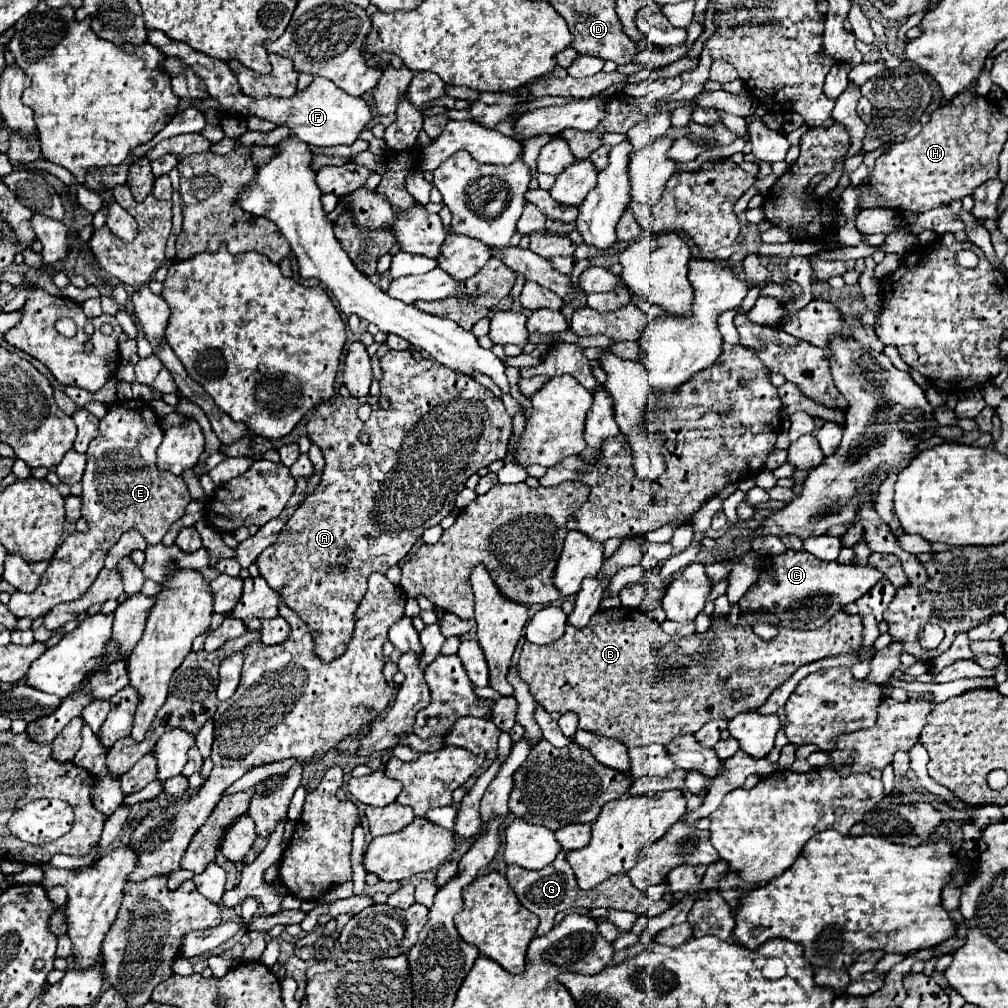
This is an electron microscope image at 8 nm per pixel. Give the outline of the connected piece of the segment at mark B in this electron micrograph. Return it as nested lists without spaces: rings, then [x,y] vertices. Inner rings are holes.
[[[618,607],[598,611],[586,629],[566,625],[566,633],[550,645],[526,641],[518,669],[520,677],[530,685],[534,699],[548,713],[572,711],[578,715],[578,729],[618,739],[630,749],[650,743],[666,745],[680,733],[696,733],[712,719],[730,721],[746,709],[758,709],[798,667],[824,657],[858,651],[860,635],[860,617],[844,611],[838,611],[816,631],[778,629],[778,635],[770,641],[760,639],[742,617],[738,625],[730,625],[730,621],[722,617],[714,619],[704,635],[692,635],[680,641],[680,651],[686,657],[684,663],[700,669],[700,675],[694,675],[694,679],[666,675],[658,681],[644,681],[640,655],[646,653],[648,645],[668,645],[670,639],[642,609]],[[694,689],[696,705],[690,705],[688,701]],[[736,689],[746,693],[742,701],[730,697]]]

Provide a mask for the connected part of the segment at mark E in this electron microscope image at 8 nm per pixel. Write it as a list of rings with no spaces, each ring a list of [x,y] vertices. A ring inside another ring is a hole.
[[[130,399],[116,401],[108,407],[108,415],[100,419],[100,433],[86,451],[88,463],[82,477],[82,517],[88,521],[90,529],[88,533],[74,531],[66,537],[34,593],[12,593],[10,603],[6,605],[12,615],[18,619],[36,619],[46,615],[58,603],[78,599],[98,577],[108,549],[118,543],[120,535],[128,529],[140,531],[148,545],[162,541],[170,525],[184,515],[190,495],[182,477],[158,471],[156,449],[160,441],[160,421],[150,403]]]

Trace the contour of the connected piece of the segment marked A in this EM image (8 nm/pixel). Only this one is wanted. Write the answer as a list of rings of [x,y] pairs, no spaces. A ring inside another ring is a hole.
[[[388,351],[382,359],[380,359],[380,365],[382,365],[382,379],[380,379],[380,391],[382,395],[386,395],[390,399],[390,407],[388,409],[380,409],[378,407],[378,397],[364,397],[362,401],[356,399],[356,397],[334,397],[332,401],[326,401],[322,405],[318,405],[312,413],[312,417],[308,419],[306,423],[306,433],[308,433],[308,439],[320,447],[322,455],[324,455],[324,461],[326,461],[326,467],[324,467],[324,473],[322,473],[322,483],[318,485],[318,489],[306,497],[306,501],[294,511],[294,515],[288,519],[288,523],[284,525],[282,533],[278,535],[276,543],[270,545],[268,549],[264,549],[256,561],[258,569],[260,569],[260,575],[274,583],[272,587],[278,589],[282,601],[298,613],[298,617],[310,627],[315,640],[314,653],[318,653],[324,661],[334,661],[338,655],[342,655],[346,651],[346,641],[350,641],[352,633],[354,633],[354,613],[358,609],[358,603],[362,601],[364,593],[366,593],[366,579],[370,573],[378,571],[378,573],[386,573],[392,565],[398,565],[412,549],[412,545],[422,537],[424,529],[428,527],[434,527],[438,525],[452,509],[454,509],[454,499],[456,495],[464,489],[468,477],[472,477],[474,473],[478,473],[482,467],[488,467],[490,463],[502,459],[506,455],[506,439],[510,437],[512,433],[512,417],[508,415],[508,411],[504,409],[502,405],[502,399],[496,397],[492,391],[488,391],[486,387],[482,387],[480,383],[476,383],[474,379],[470,379],[468,375],[462,375],[462,373],[454,373],[452,369],[446,369],[444,365],[438,365],[438,361],[428,361],[428,359],[422,359],[422,361],[414,361],[412,353],[410,351]],[[362,403],[368,403],[372,407],[372,415],[370,419],[364,423],[358,419],[358,413],[356,409],[362,405]],[[366,431],[370,435],[370,441],[364,445],[358,435]]]

